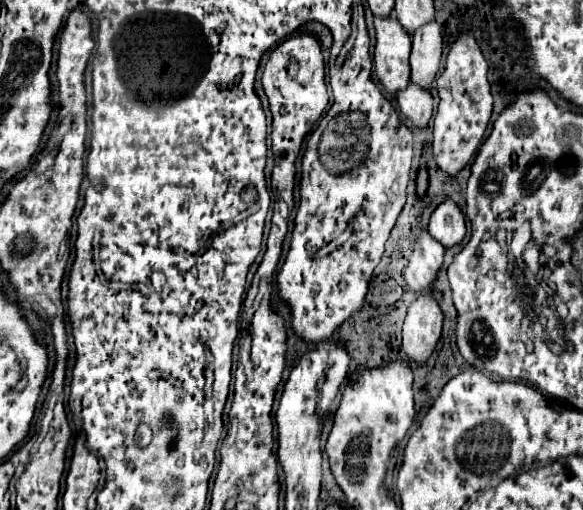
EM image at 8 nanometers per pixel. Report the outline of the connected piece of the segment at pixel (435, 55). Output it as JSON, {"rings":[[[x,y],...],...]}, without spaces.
{"rings":[[[430,21],[428,25],[422,25],[412,33],[412,83],[430,89],[432,81],[440,69],[440,57],[442,57],[442,33],[440,25],[436,21]]]}

